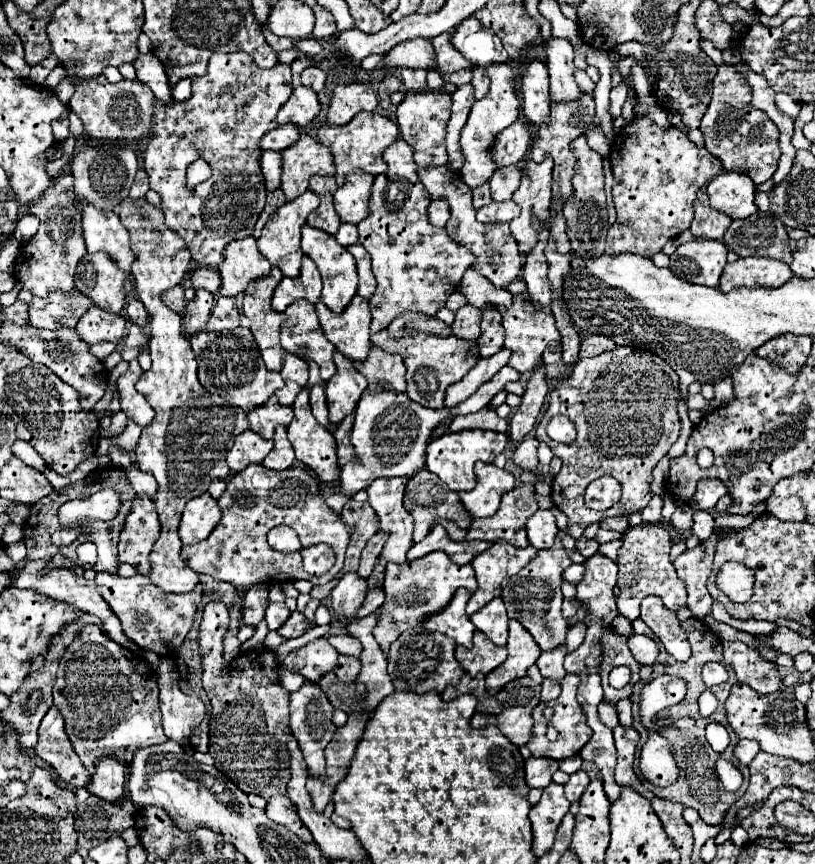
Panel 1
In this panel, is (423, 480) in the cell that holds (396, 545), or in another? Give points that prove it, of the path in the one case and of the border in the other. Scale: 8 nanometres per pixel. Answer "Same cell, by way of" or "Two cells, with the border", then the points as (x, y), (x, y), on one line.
Two cells, with the border (410, 479), (405, 490), (403, 504), (404, 507), (413, 515), (414, 518), (414, 543)

